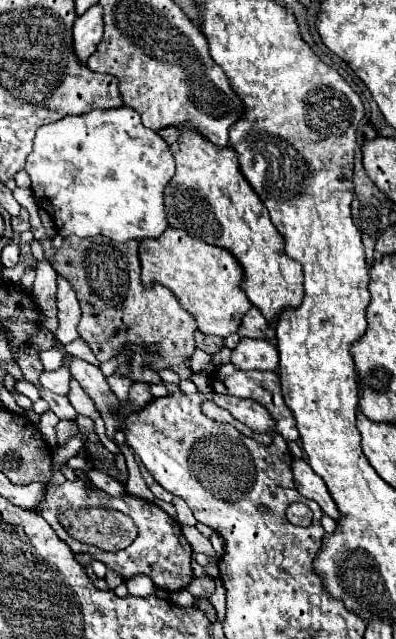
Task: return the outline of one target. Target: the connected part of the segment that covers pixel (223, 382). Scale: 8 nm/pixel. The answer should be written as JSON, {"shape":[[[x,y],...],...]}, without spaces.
{"shape":[[[227,363],[227,365],[221,365],[215,371],[211,387],[213,387],[215,393],[227,393],[227,395],[235,395],[235,397],[251,397],[251,399],[259,401],[261,405],[265,405],[269,409],[269,413],[277,421],[277,429],[279,429],[279,433],[283,435],[285,441],[297,441],[299,439],[297,423],[295,423],[295,417],[293,417],[291,409],[287,409],[287,405],[283,401],[277,373],[273,373],[273,371],[241,371],[235,365]]]}

